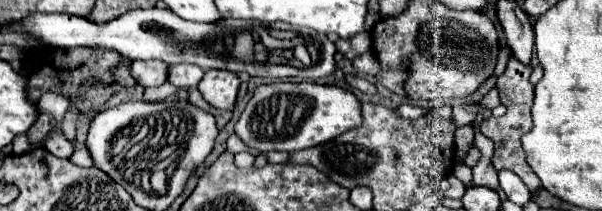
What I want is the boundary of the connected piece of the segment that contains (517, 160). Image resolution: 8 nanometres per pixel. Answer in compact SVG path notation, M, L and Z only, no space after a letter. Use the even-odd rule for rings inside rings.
M513 55L509 57L509 63L507 63L507 69L505 73L497 79L497 89L499 89L499 95L501 95L501 103L507 107L507 113L503 117L489 117L489 119L483 119L481 123L481 133L485 137L489 137L493 143L495 143L495 153L493 153L493 167L497 171L501 169L509 169L513 173L517 173L523 183L527 185L529 191L539 191L543 189L539 177L533 173L533 169L527 165L525 161L525 151L521 147L521 137L525 133L531 131L533 127L533 121L531 121L531 105L533 105L533 85L529 83L529 75L531 75L531 67L521 63L519 59L515 59Z

